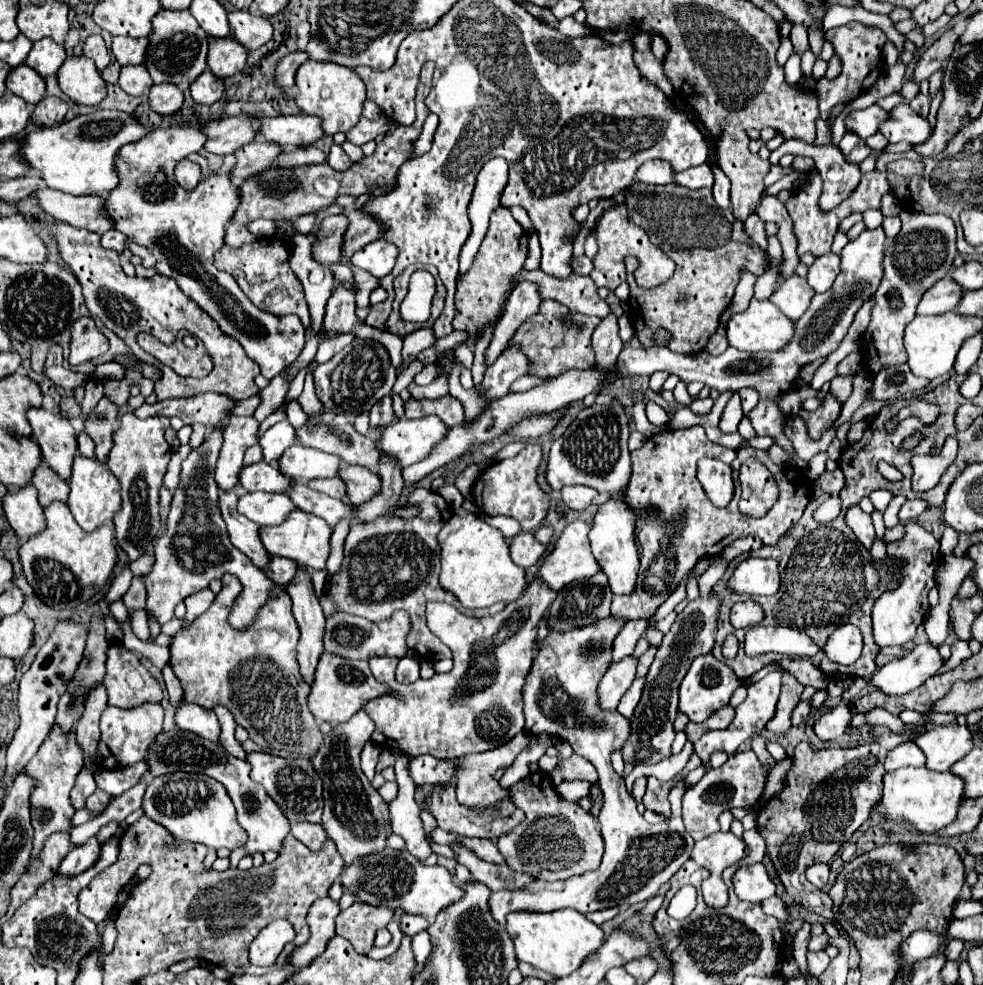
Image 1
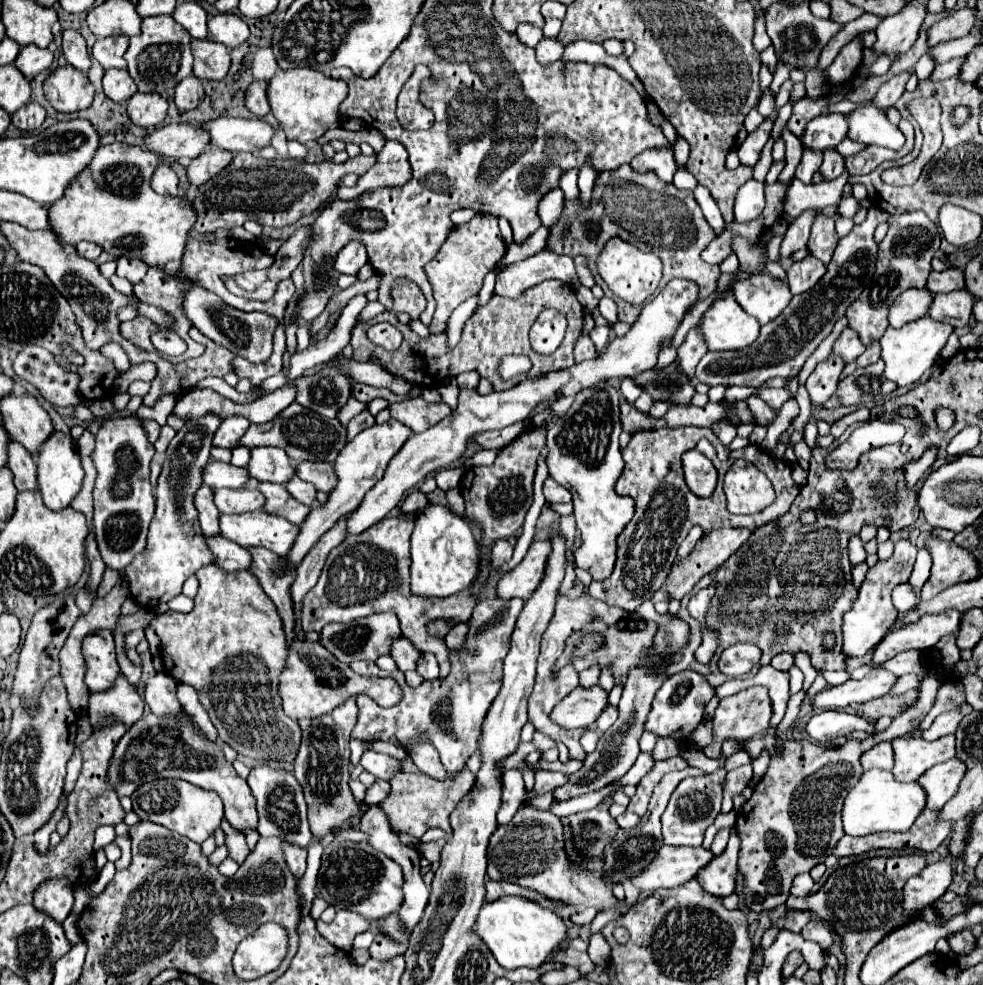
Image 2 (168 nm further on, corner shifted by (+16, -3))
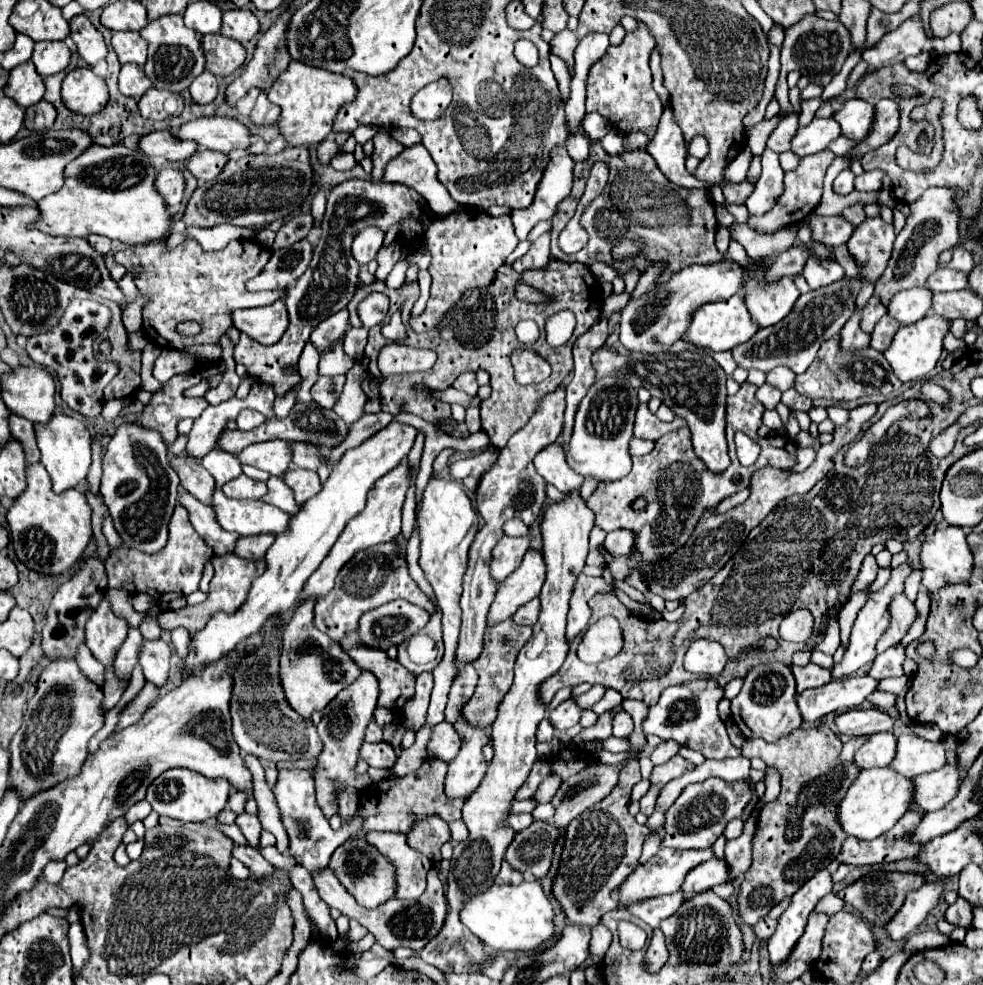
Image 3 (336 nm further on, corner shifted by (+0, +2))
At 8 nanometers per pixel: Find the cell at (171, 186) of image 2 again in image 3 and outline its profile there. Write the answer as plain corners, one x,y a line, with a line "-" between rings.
164,167
156,177
156,189
166,197
168,209
176,211
176,207
182,201
184,189
186,189
186,181
182,177
182,171
178,171
174,167

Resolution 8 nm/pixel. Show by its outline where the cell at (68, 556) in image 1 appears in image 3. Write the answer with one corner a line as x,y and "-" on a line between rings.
42,463
28,465
28,489
14,501
8,511
8,527
16,557
32,571
40,575
60,575
72,569
92,539
92,509
82,491
70,489
68,493
56,495
52,481

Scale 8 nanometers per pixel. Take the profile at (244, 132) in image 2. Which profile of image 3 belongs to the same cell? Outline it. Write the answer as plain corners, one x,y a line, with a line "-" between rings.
202,117
188,121
178,131
180,139
192,139
206,149
230,153
232,149
250,147
250,131
238,119
232,117

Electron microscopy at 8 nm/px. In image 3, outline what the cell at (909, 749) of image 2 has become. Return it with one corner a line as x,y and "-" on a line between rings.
900,735
898,737
898,753
892,761
892,767
912,779
922,773
936,771
946,765
946,749
942,741
926,741
916,735

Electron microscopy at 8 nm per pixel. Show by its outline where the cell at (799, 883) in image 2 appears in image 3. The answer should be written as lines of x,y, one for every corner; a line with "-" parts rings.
824,869
816,873
816,877
806,881
802,889
792,895
790,907
778,919
776,933
768,939
768,953
772,967
780,967
782,963
786,963
786,959
792,955
798,939
804,933
810,911
830,891
832,891
832,875

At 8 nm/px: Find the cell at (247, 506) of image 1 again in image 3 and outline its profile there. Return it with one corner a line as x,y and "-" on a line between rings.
240,475
232,481
228,481
222,487
222,491
230,499
262,499
268,493
268,487
262,481
254,481
246,475

